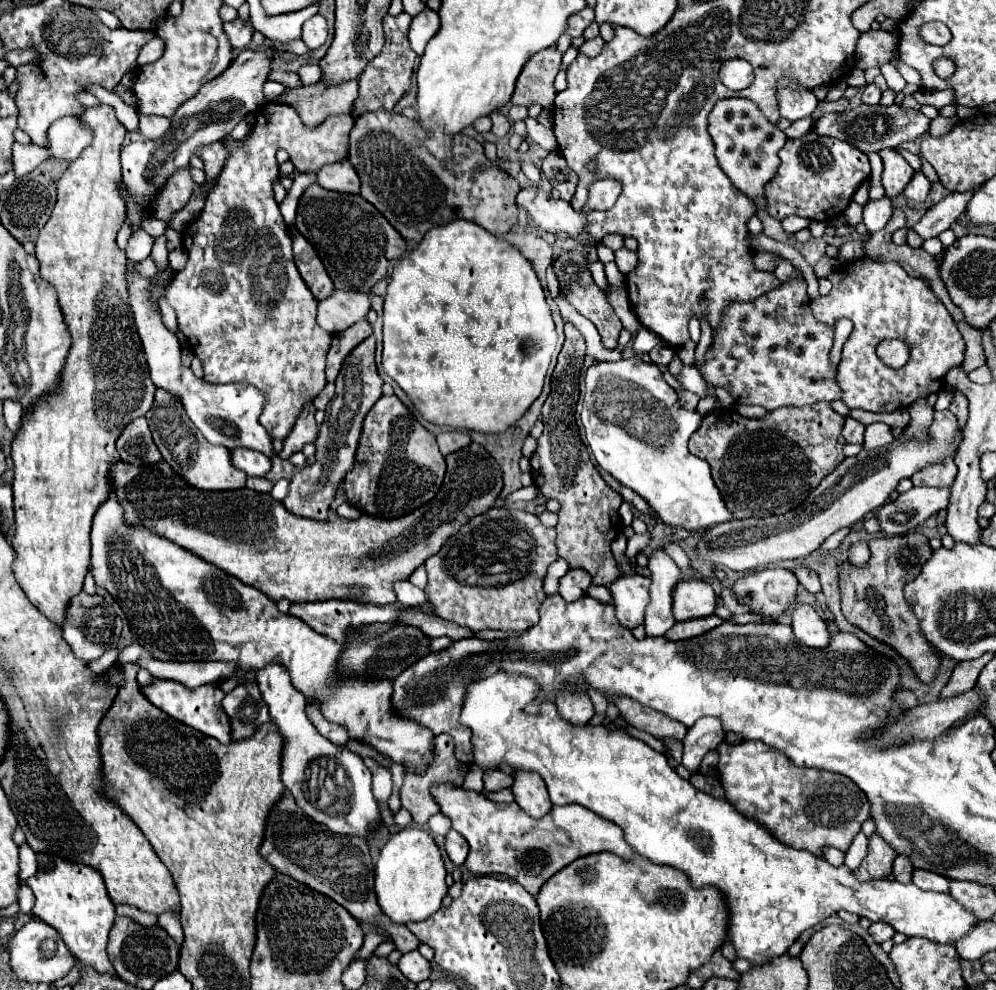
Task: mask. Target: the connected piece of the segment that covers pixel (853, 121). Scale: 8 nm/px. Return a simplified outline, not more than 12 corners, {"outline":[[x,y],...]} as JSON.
{"outline":[[899,106],[823,114],[811,132],[865,154],[897,148],[929,130]]}

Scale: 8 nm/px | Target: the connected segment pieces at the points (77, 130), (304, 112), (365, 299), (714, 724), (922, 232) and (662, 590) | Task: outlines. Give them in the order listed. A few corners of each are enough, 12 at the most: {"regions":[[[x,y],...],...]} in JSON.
{"regions":[[[79,116],[59,118],[49,128],[57,162],[75,160],[93,132]],[[357,80],[285,88],[277,102],[319,126],[331,114],[349,114]],[[335,290],[319,302],[317,324],[337,334],[363,320],[369,296]],[[699,718],[683,738],[683,766],[697,772],[723,742],[719,718]],[[977,188],[953,192],[931,206],[913,230],[939,236],[967,208]],[[659,546],[651,570],[645,636],[663,636],[673,624],[673,586],[681,570]]]}

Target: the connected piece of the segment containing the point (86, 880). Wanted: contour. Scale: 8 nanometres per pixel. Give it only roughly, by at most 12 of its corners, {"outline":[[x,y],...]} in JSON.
{"outline":[[47,852],[27,880],[33,916],[85,966],[113,972],[101,874]]}

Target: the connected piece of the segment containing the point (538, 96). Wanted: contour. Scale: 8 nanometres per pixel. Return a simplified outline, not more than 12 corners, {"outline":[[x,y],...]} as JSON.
{"outline":[[555,48],[537,52],[521,70],[513,104],[551,108],[561,66]]}

